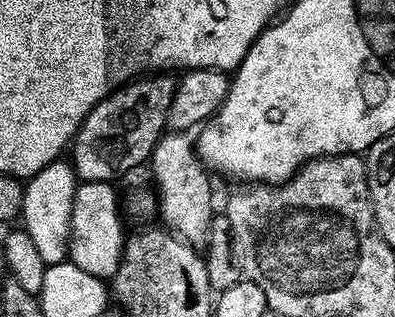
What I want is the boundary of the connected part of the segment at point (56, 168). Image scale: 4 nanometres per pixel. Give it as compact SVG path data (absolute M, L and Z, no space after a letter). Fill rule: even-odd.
M60 158L43 167L24 185L21 224L29 238L36 244L43 262L61 264L66 261L69 222L72 218L73 194L77 187L75 169L70 161Z

